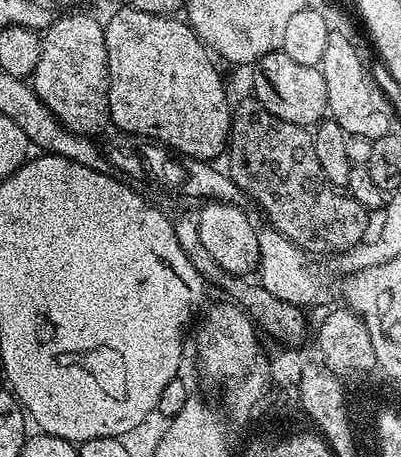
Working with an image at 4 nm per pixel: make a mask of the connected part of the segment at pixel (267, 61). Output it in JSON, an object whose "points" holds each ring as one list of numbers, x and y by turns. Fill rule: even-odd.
{"points":[[269,50,257,62,253,70,252,97,261,103,267,112,279,116,296,126,313,128,328,115,327,80,323,80,320,69,316,66,298,64,291,60,284,50]]}

